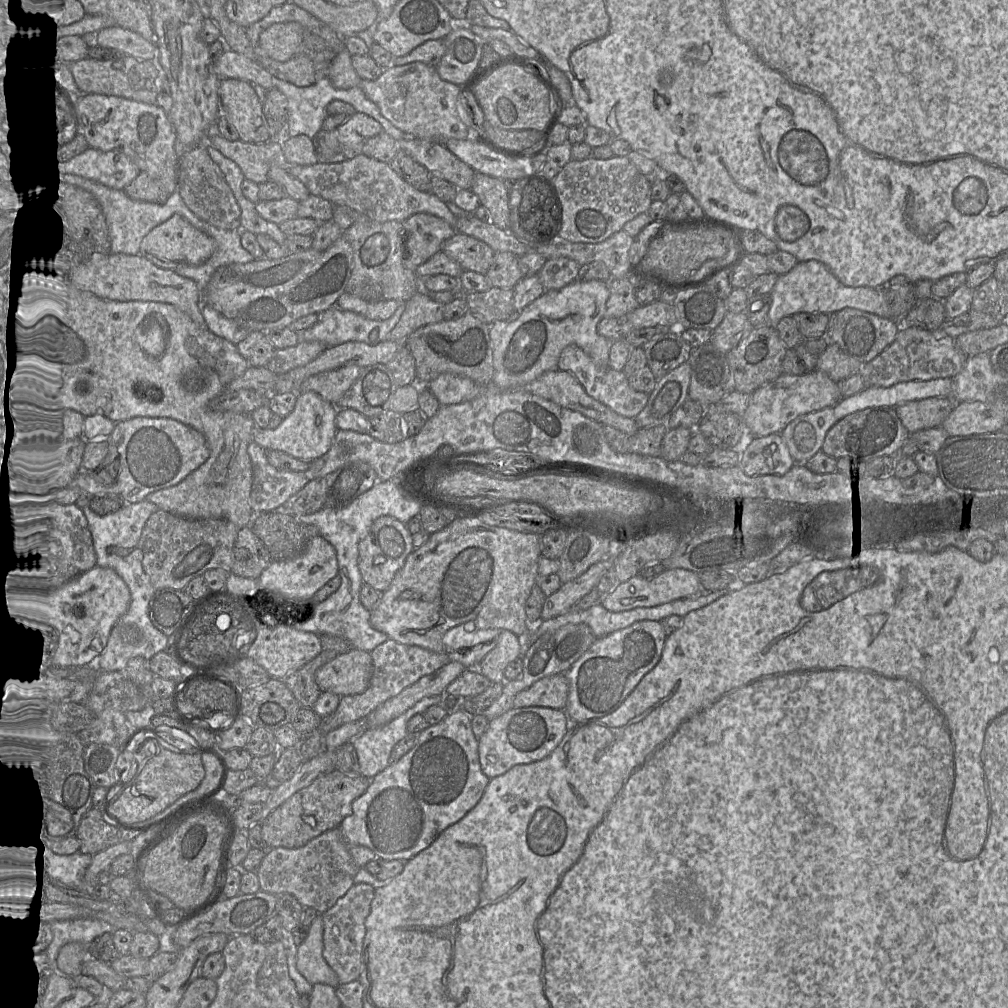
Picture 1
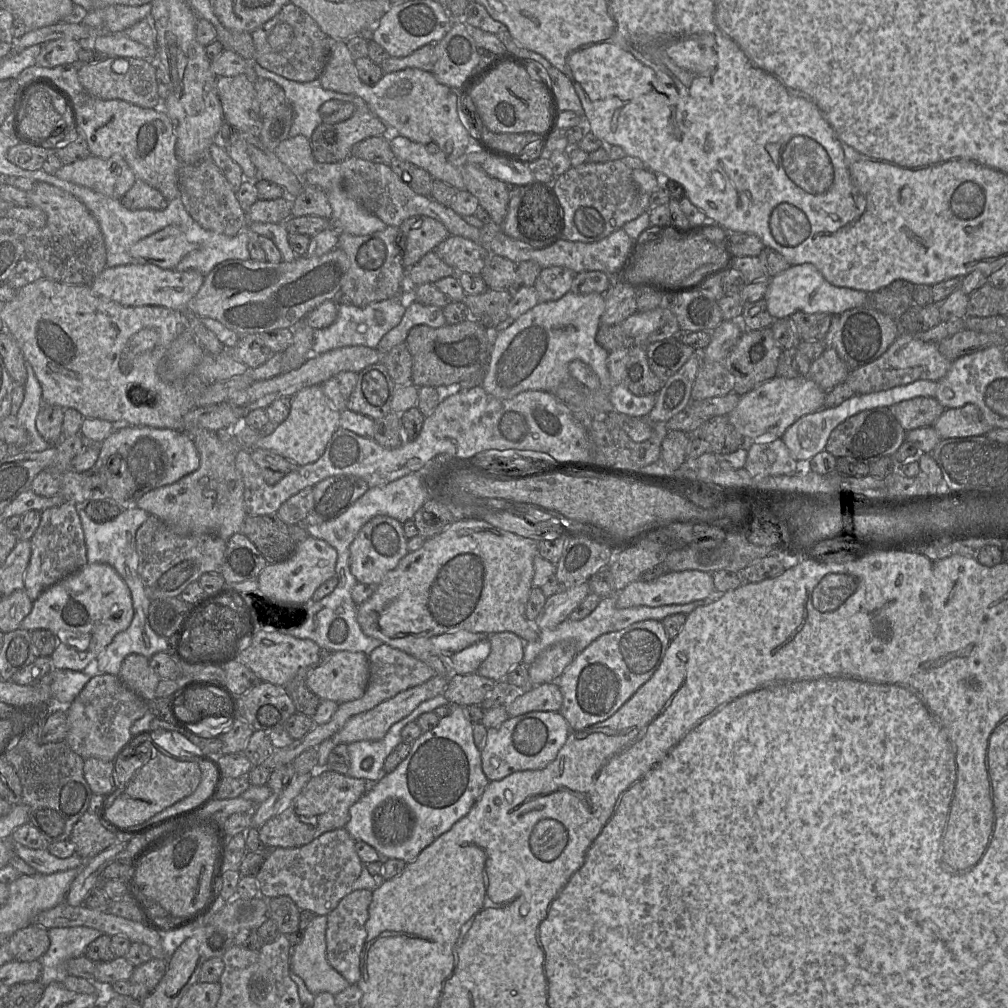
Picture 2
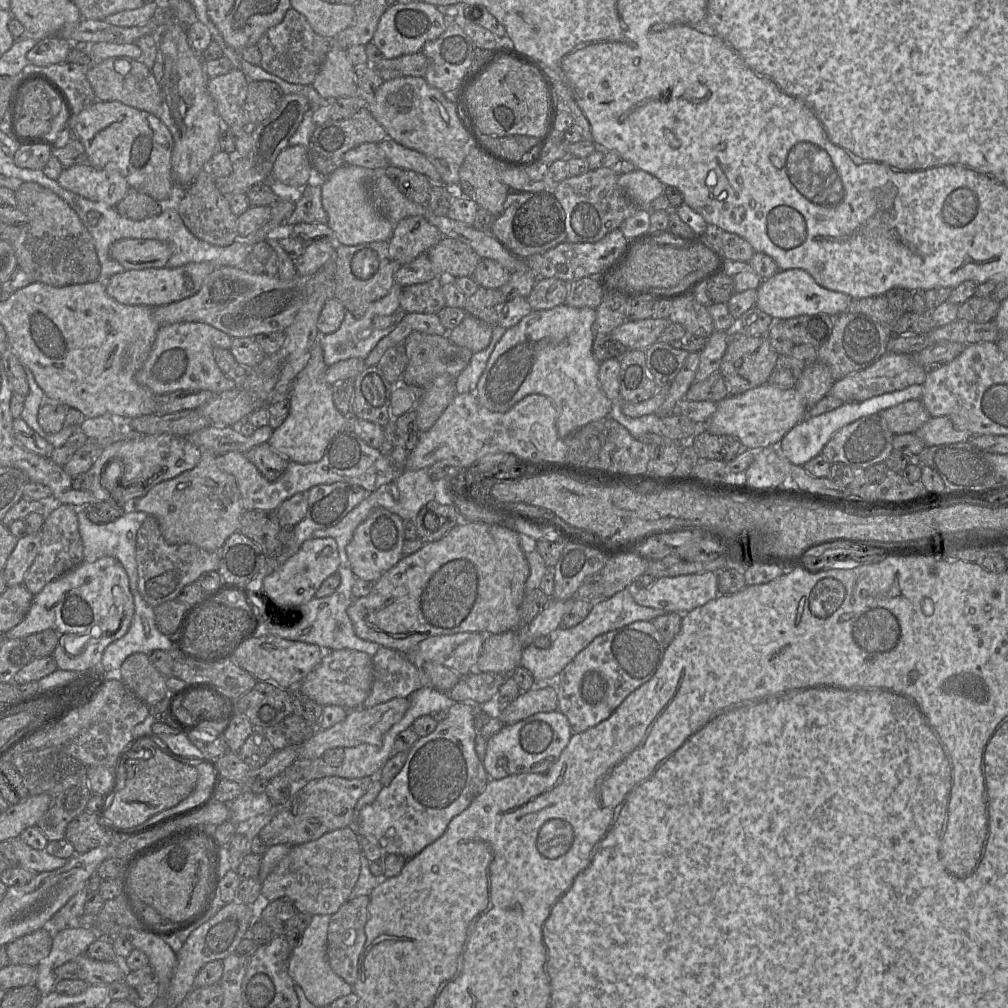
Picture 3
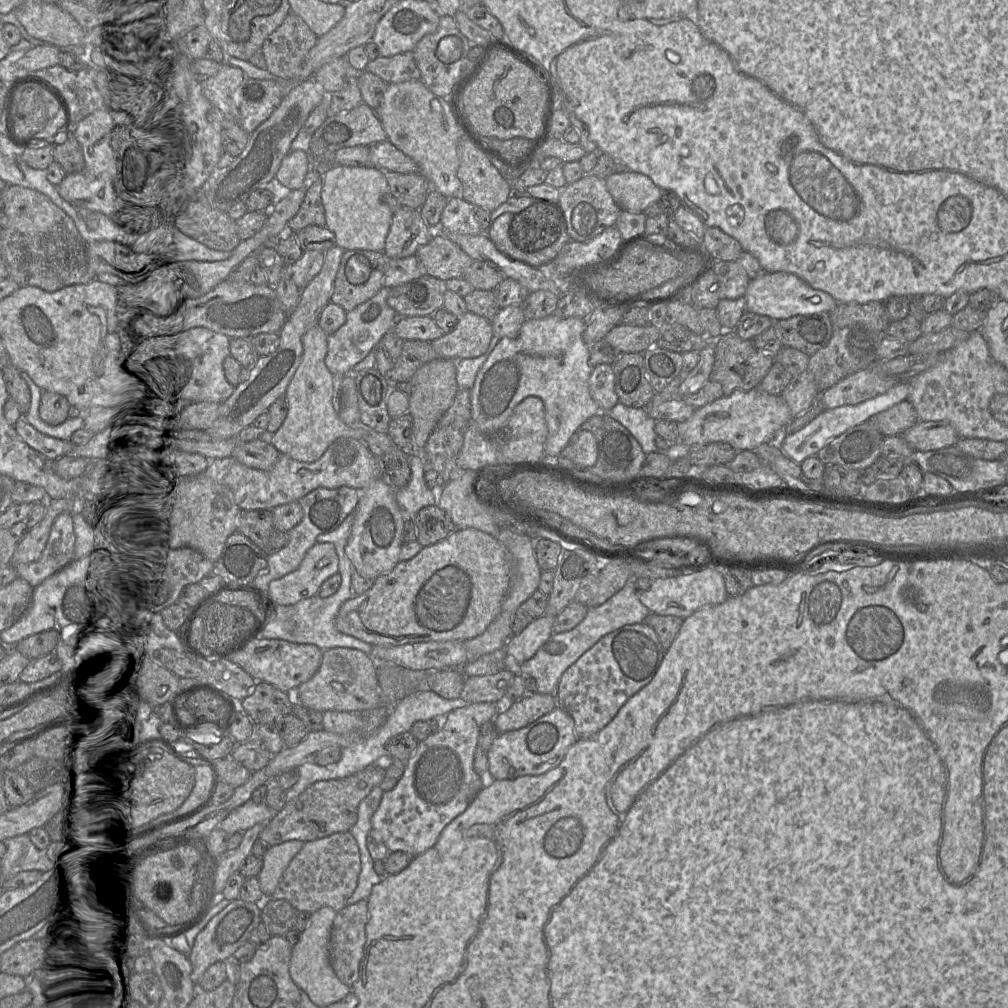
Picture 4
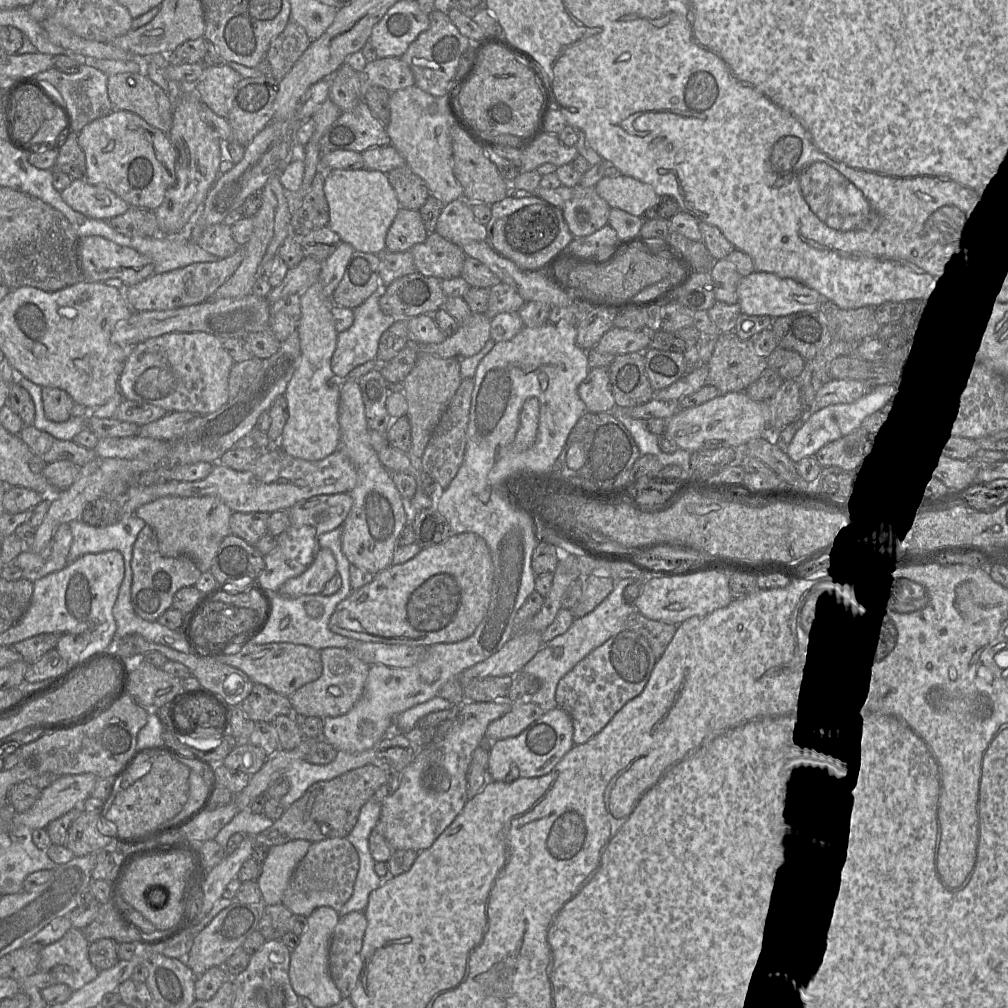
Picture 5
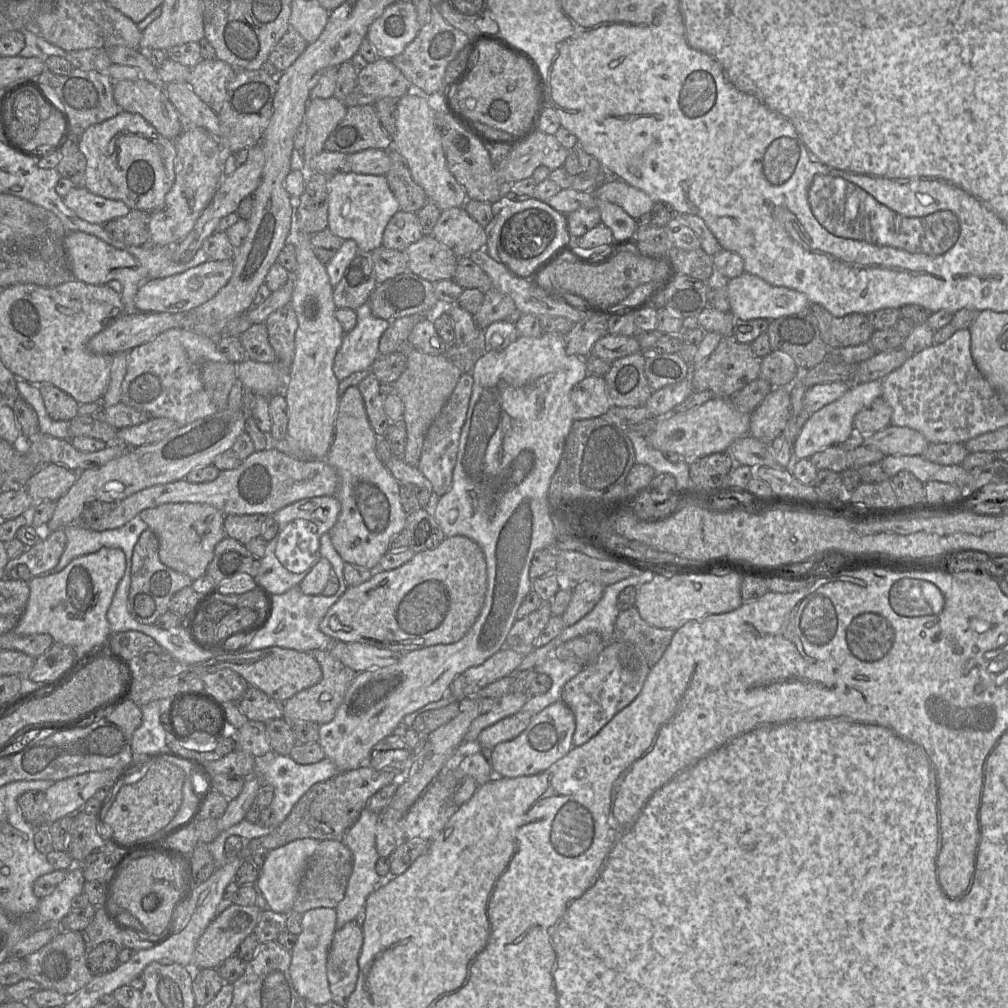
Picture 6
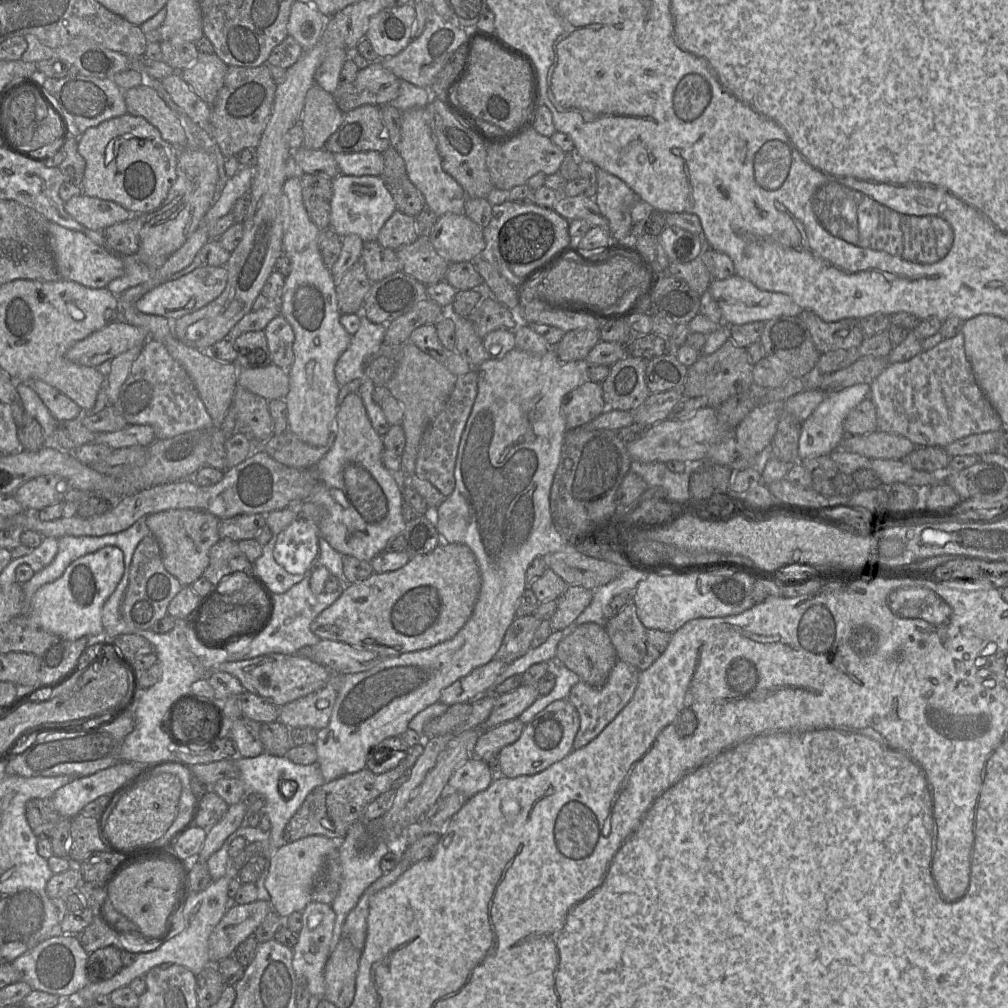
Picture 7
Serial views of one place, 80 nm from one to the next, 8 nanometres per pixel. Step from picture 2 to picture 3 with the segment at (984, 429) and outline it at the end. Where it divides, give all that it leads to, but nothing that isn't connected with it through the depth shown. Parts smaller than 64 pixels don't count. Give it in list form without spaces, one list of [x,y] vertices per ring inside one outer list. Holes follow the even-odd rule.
[[[947,416],[931,417],[915,434],[927,447],[969,441],[973,437],[968,431],[956,429]]]

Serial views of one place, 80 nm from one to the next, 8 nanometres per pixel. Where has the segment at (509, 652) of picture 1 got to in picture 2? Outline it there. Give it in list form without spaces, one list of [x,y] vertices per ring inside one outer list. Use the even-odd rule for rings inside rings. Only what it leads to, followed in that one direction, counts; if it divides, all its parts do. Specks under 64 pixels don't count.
[[[512,632],[489,635],[491,651],[481,663],[477,673],[496,682],[506,679],[509,671],[522,663],[525,642]]]

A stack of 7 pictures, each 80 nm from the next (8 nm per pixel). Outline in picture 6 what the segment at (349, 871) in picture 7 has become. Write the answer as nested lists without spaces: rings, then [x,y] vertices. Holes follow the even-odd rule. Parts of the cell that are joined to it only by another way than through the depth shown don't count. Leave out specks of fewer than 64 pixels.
[[[364,808],[357,821],[348,829],[343,837],[344,844],[350,849],[353,855],[353,870],[348,881],[345,896],[336,907],[337,920],[336,930],[345,924],[360,919],[365,909],[368,896],[382,885],[382,880],[376,872],[376,863],[380,858],[376,850],[376,828],[378,813]]]

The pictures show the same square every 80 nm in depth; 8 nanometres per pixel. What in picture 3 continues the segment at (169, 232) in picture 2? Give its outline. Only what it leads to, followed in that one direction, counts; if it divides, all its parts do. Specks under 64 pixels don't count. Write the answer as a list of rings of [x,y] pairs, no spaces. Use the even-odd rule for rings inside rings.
[[[126,238],[114,242],[108,253],[125,270],[142,270],[165,267],[172,255],[172,248],[160,240]]]

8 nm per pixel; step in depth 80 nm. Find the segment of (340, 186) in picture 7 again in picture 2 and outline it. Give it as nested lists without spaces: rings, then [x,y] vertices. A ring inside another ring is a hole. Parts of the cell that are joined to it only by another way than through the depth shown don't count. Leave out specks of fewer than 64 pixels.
[[[330,190],[326,194],[332,209],[329,221],[337,231],[364,236],[387,227],[382,220],[349,198],[343,190]]]

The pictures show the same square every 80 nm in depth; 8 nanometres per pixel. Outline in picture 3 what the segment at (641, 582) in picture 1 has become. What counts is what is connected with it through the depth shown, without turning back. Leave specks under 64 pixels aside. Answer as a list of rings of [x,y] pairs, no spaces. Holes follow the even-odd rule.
[[[704,572],[655,579],[648,588],[633,588],[633,598],[641,606],[686,615],[718,596],[718,573]]]

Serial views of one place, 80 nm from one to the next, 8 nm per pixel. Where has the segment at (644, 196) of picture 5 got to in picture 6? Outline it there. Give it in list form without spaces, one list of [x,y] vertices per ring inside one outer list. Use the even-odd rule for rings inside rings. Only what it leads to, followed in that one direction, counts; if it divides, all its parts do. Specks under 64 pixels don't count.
[[[622,179],[600,182],[594,189],[594,195],[597,199],[619,205],[633,219],[649,212],[654,203],[648,194]]]

